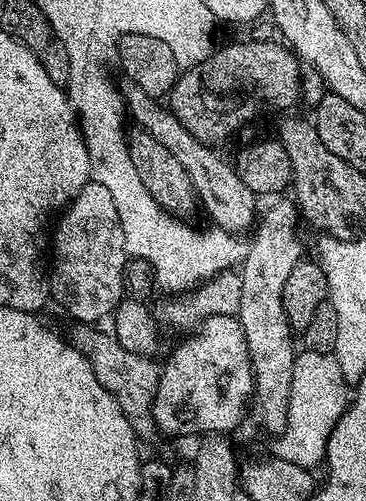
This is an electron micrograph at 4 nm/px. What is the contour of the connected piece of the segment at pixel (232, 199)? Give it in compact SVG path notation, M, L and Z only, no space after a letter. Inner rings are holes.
M126 83L123 86L120 97L123 102L126 100L126 105L134 116L133 124L152 135L152 139L164 143L164 147L172 151L172 156L181 163L184 171L188 171L188 179L192 179L192 187L198 195L201 208L206 208L207 215L214 220L211 222L217 228L226 229L235 235L242 235L246 228L249 230L255 224L256 214L259 212L258 205L254 202L257 201L256 195L251 189L244 187L244 179L240 179L233 164L227 158L225 161L211 146L194 138L159 98L140 91L140 87L135 85Z

